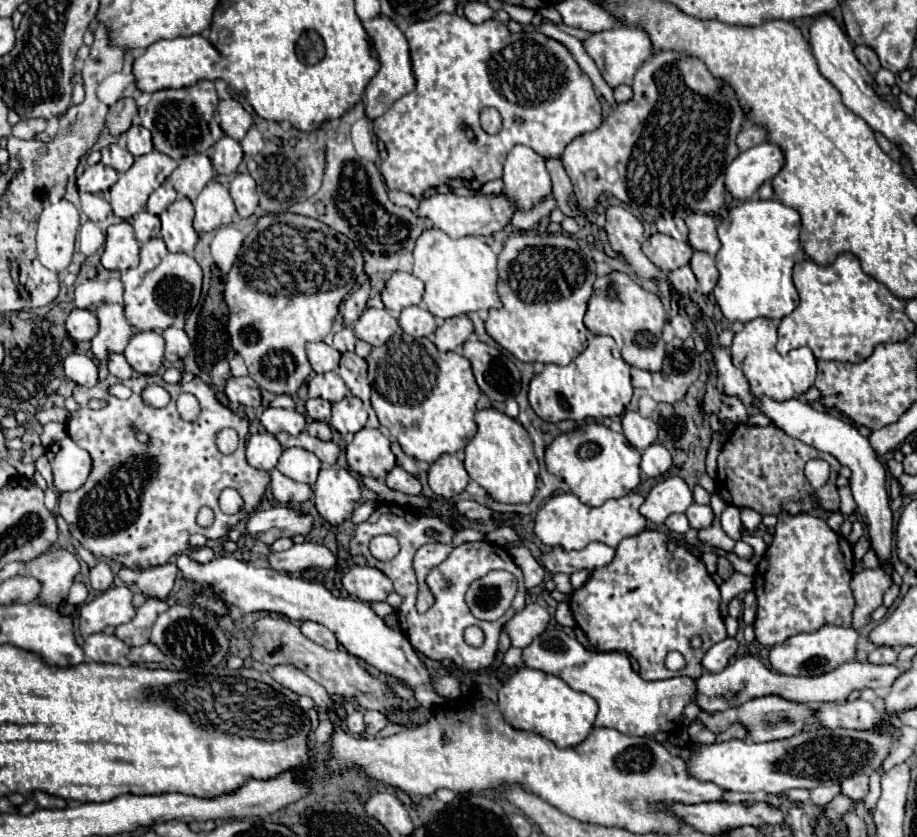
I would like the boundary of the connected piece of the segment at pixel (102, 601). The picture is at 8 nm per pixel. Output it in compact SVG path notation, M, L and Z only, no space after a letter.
M111 586L105 592L99 592L91 602L77 606L75 616L79 618L81 636L91 636L103 632L107 626L121 626L135 616L131 606L133 592L127 586Z

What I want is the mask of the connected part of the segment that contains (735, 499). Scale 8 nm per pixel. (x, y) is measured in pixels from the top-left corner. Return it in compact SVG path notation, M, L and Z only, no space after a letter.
M739 424L729 434L729 440L725 442L719 460L717 460L717 494L725 500L735 504L737 508L753 508L759 514L799 514L813 510L811 496L815 494L803 474L803 468L809 460L821 458L827 460L831 466L831 476L825 486L817 490L817 498L821 500L821 508L829 512L839 510L839 494L835 486L837 472L841 468L839 460L831 454L823 454L815 448L809 448L807 444L801 444L801 440L793 440L791 436L785 436L781 428L777 426L751 426L751 424Z

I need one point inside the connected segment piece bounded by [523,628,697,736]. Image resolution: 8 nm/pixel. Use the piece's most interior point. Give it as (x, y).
(627, 703)

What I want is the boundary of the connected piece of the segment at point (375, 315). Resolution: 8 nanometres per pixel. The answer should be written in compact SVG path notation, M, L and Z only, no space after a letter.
M367 308L357 320L353 332L359 340L369 342L371 346L381 346L397 332L397 328L399 328L399 322L389 310Z

